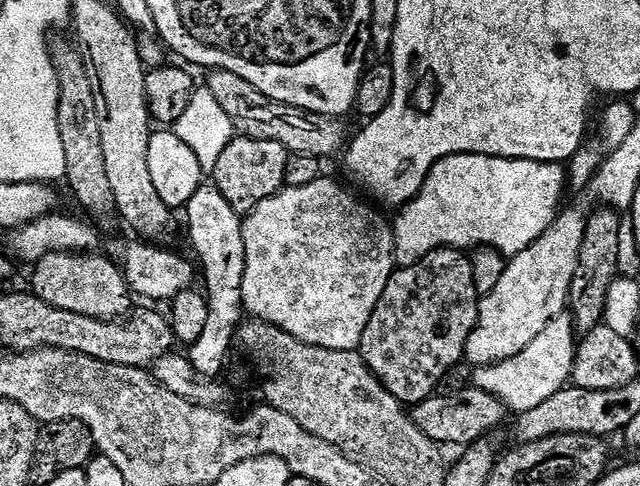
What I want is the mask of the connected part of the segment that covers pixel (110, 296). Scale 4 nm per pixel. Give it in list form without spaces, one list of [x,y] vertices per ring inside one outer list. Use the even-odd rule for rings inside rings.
[[[56,251],[43,257],[32,268],[32,294],[47,301],[47,305],[55,309],[83,313],[83,317],[117,321],[128,316],[129,306],[135,302],[135,299],[123,272],[116,262],[111,263],[97,254]]]

